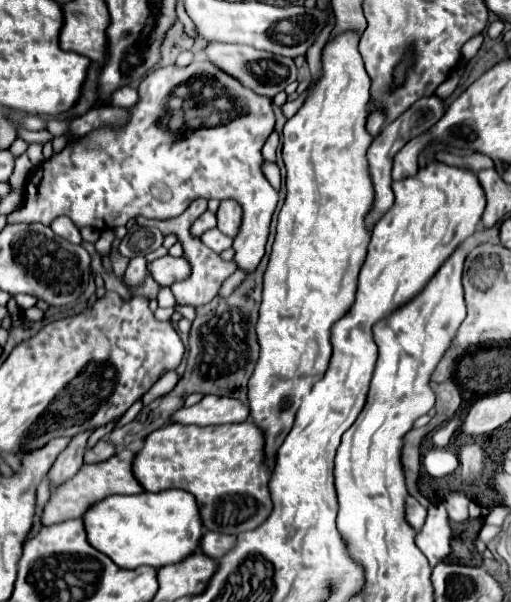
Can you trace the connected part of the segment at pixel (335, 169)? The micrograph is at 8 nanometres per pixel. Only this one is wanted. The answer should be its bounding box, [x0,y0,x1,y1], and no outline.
[248,33,374,455]

